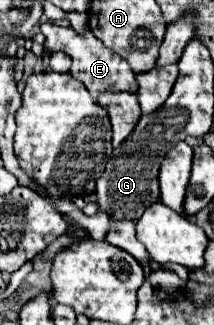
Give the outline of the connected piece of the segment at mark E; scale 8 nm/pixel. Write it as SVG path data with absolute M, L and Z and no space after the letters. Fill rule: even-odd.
M43 23L41 33L45 35L43 47L49 53L63 51L73 59L71 75L75 79L79 79L87 87L87 91L91 93L93 99L99 99L103 93L117 93L117 91L129 91L133 95L137 93L137 81L135 81L135 73L131 71L131 67L117 53L113 53L111 49L103 47L103 43L99 43L95 39L95 35L91 33L89 25L85 27L83 33L79 33L71 25L69 27L59 27L55 23Z

